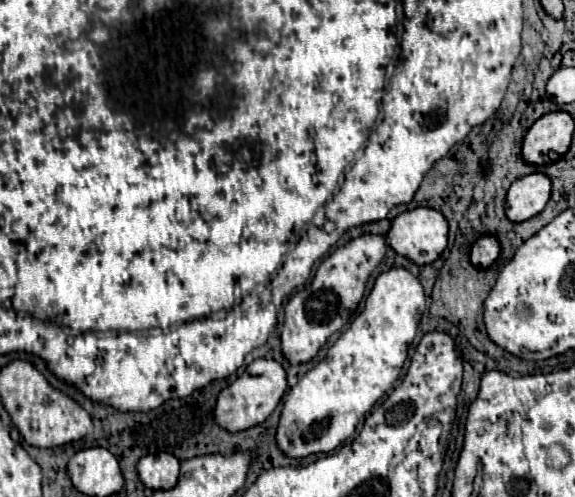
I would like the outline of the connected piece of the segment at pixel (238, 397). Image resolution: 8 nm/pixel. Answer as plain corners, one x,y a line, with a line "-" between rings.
255,360
247,366
247,372
241,374
233,384
221,390
217,398
217,406
213,410
213,418
221,422
221,428
229,432
243,432
249,430
269,418
269,414
277,408
283,392
287,390
285,370
275,360

